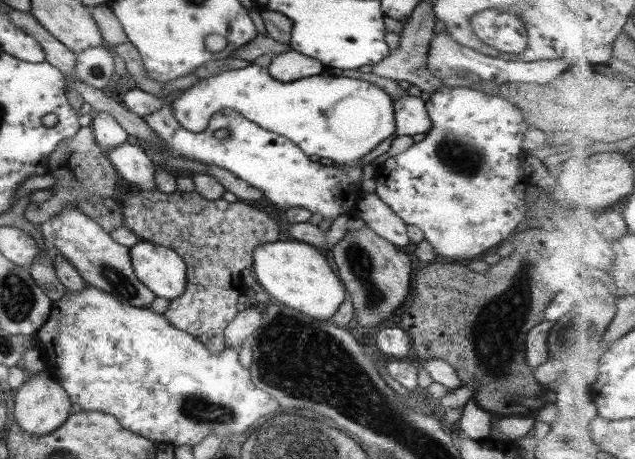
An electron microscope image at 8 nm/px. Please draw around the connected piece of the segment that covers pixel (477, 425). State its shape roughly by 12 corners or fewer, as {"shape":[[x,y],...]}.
{"shape":[[469,398],[454,430],[489,439],[490,416]]}

